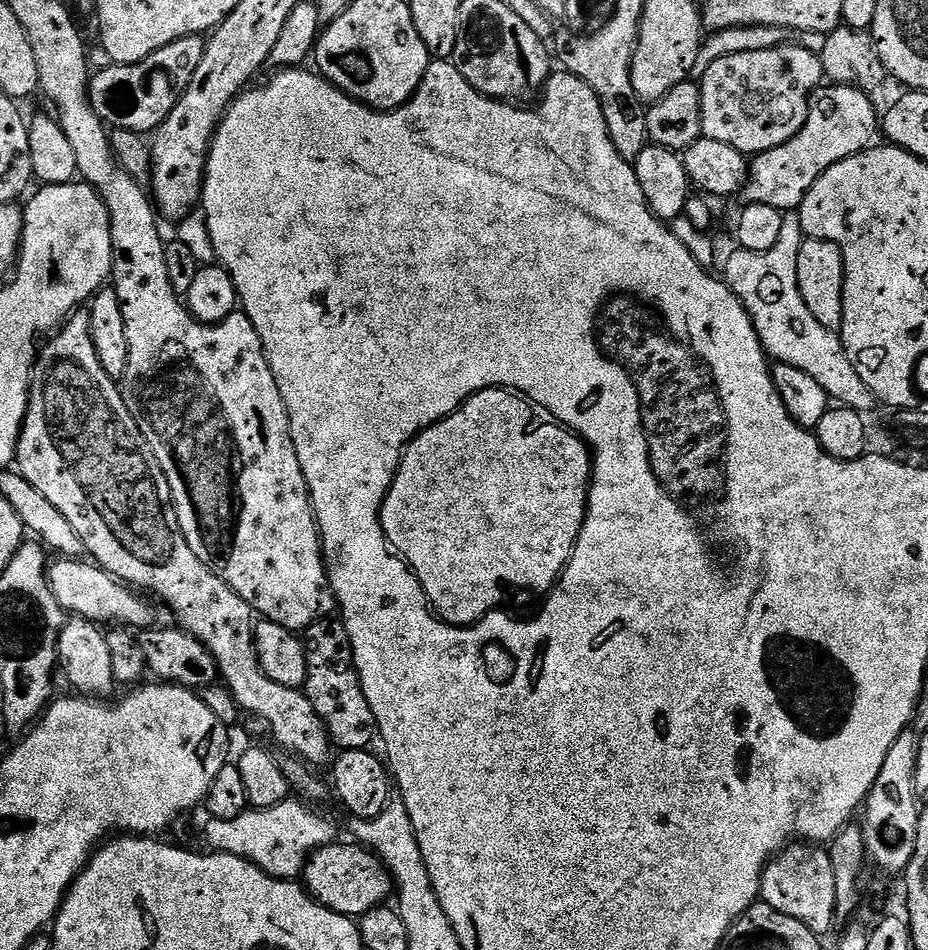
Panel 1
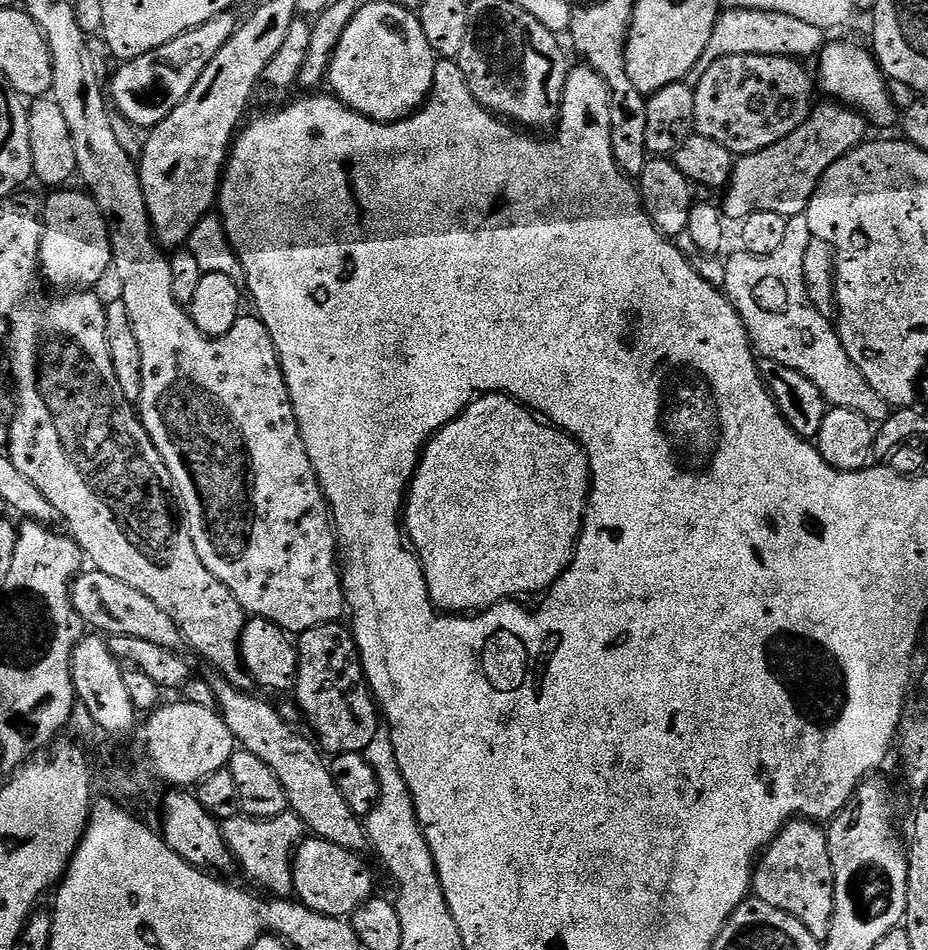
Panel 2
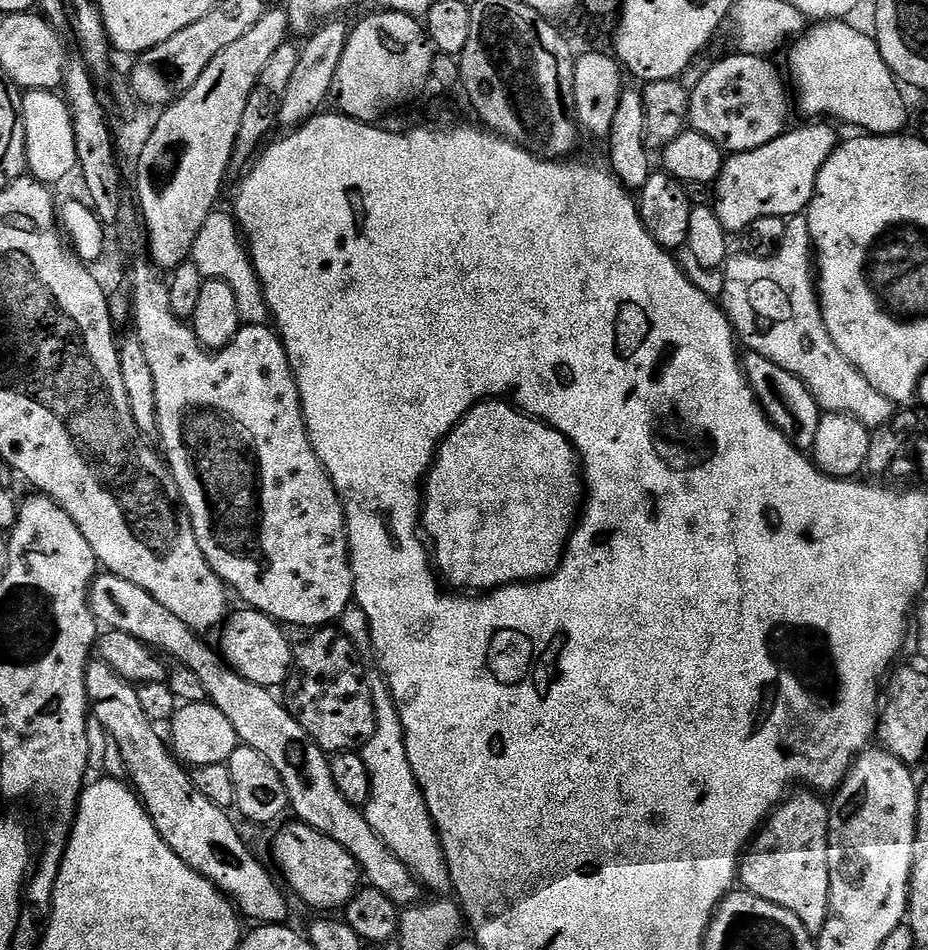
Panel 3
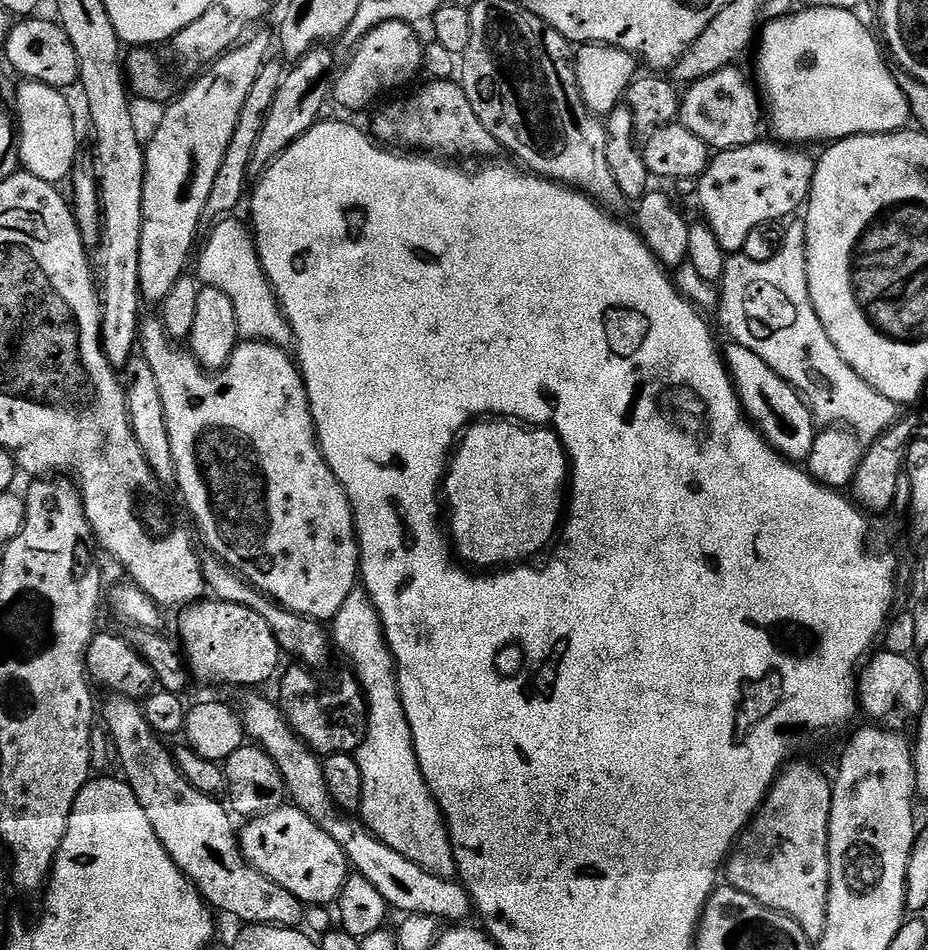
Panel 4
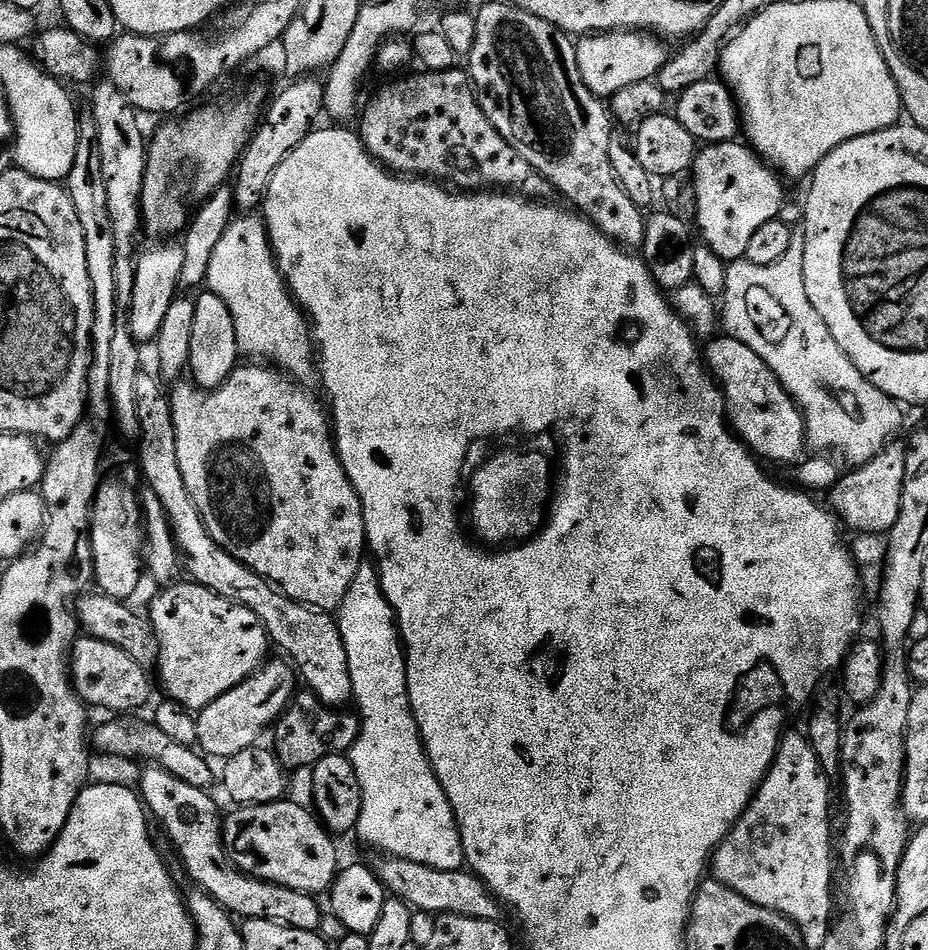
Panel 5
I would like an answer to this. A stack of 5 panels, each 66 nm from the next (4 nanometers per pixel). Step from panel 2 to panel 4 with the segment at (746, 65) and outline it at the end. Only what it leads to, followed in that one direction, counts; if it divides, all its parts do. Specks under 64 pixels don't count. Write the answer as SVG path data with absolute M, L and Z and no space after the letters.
M736 66L723 68L718 74L710 74L710 78L687 85L680 102L679 123L716 152L757 143L761 139L760 127L766 124L766 108L757 85L748 84L738 69Z

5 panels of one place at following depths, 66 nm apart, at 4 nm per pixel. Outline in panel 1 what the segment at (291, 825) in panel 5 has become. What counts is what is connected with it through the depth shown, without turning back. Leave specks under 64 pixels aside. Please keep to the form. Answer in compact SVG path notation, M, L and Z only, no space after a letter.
M335 842L312 853L304 865L302 883L308 895L314 897L323 908L334 910L343 916L359 918L370 910L381 907L394 892L394 881L388 867L375 852L359 843Z

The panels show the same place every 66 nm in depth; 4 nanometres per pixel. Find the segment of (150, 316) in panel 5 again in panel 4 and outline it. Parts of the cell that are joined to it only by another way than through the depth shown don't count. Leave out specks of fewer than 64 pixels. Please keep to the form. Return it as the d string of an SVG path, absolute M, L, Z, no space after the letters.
M256 36L245 39L243 43L225 52L215 60L184 93L177 95L167 105L164 117L144 149L144 185L142 186L142 210L144 225L142 226L142 242L138 254L138 278L140 279L140 295L145 301L163 302L166 294L170 294L174 282L185 275L188 259L193 259L197 247L196 235L200 232L200 224L204 220L206 201L210 198L210 190L214 187L214 178L218 174L218 166L222 166L222 158L226 158L226 146L230 146L230 138L234 138L234 126L238 126L238 118L242 114L242 106L246 106L246 97L250 95L250 86L254 86L254 78L264 68L269 59L268 47L273 47L274 40L268 36Z

